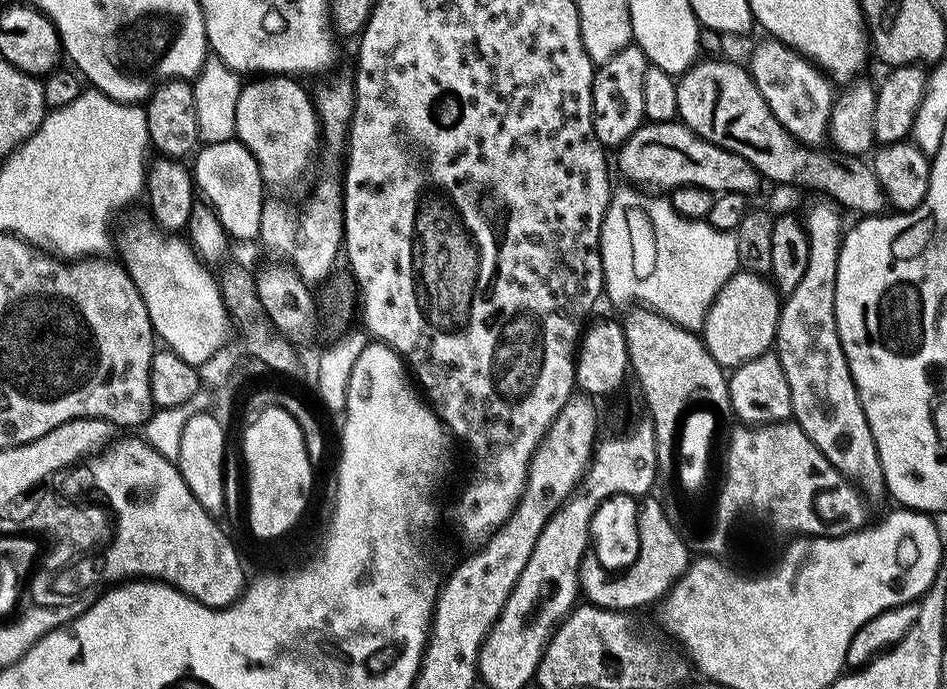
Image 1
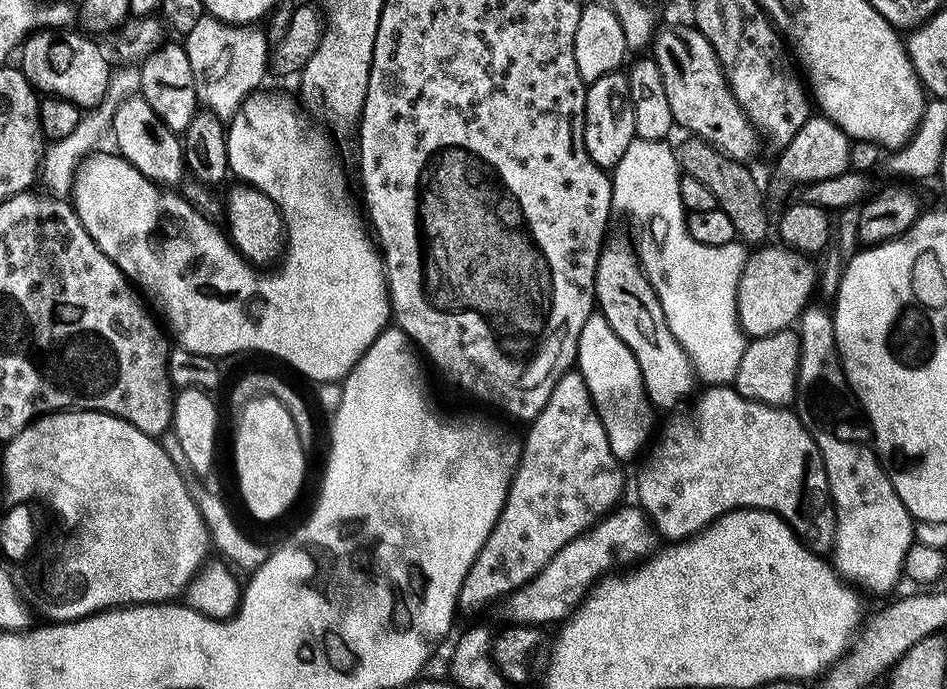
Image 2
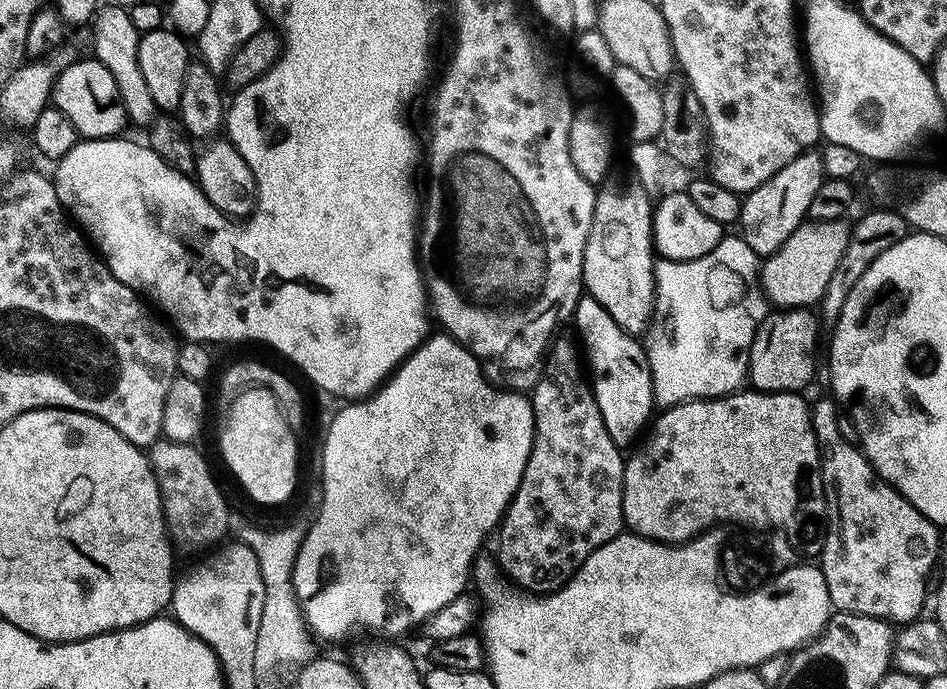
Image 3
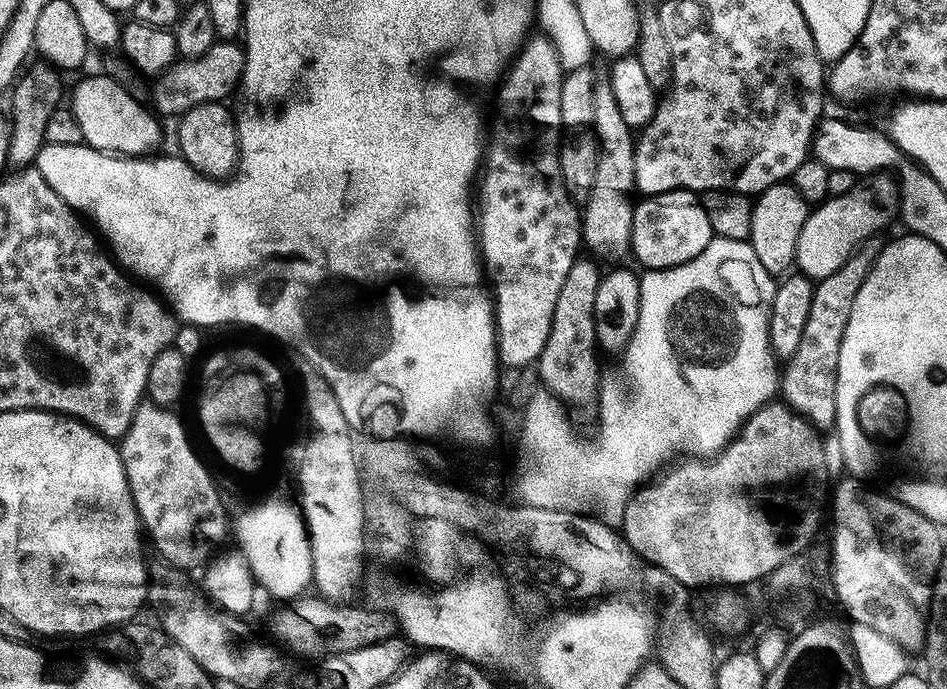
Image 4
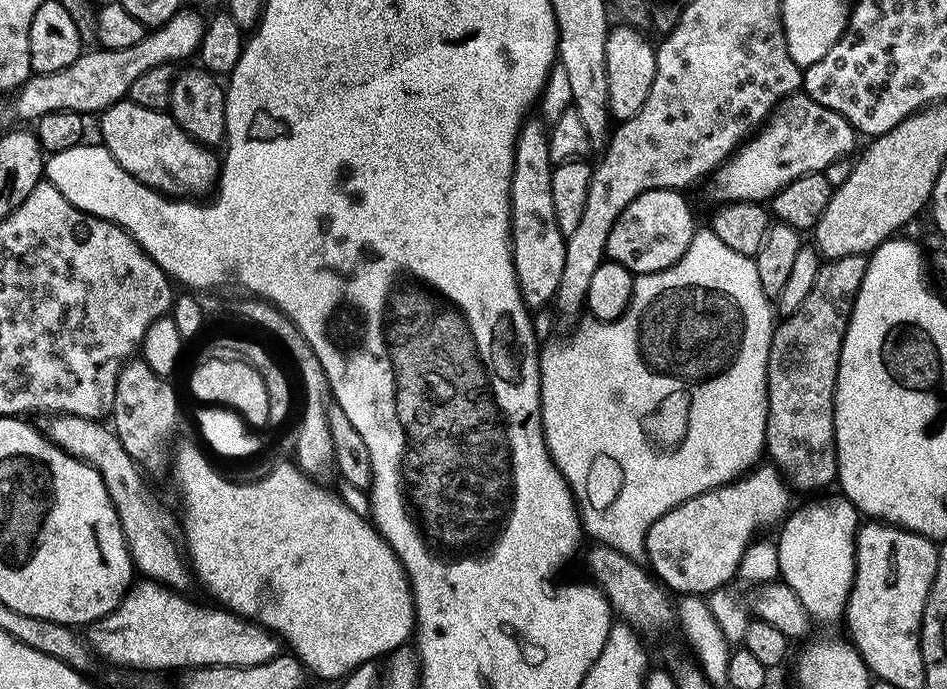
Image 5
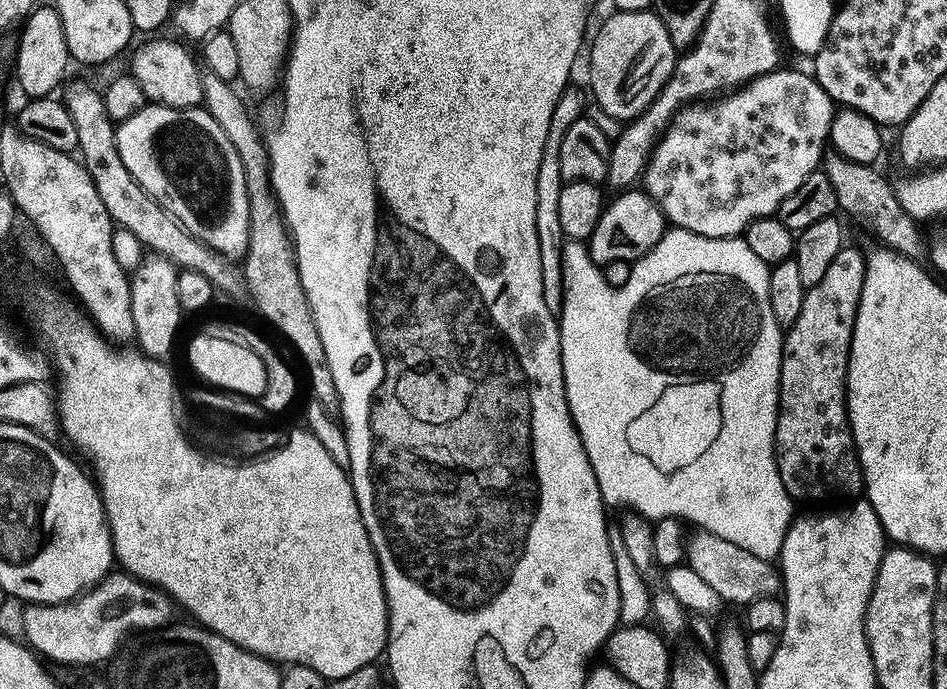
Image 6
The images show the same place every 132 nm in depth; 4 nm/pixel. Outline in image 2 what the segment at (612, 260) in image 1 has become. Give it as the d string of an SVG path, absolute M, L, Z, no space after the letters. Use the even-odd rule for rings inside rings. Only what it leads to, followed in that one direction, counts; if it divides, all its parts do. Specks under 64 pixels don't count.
M639 138L626 146L626 154L611 169L612 207L617 213L628 219L628 228L632 231L630 243L640 262L640 269L646 274L650 286L656 291L664 311L666 322L674 338L684 347L684 352L692 359L692 366L701 377L713 376L716 382L735 381L738 362L742 354L746 337L740 329L740 319L736 313L738 282L748 261L750 252L743 243L733 242L726 246L702 246L690 238L688 217L679 193L682 169L678 163L678 152L668 145L667 139L641 140Z

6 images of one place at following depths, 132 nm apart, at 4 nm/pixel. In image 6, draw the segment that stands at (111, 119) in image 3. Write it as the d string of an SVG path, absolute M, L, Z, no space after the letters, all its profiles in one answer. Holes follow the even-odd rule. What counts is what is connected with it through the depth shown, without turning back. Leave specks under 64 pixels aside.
M149 103L147 106L139 108L130 118L116 124L116 145L118 146L118 154L122 154L122 162L126 162L126 170L130 170L132 177L184 227L185 232L223 257L236 258L234 256L237 256L240 258L245 255L248 249L248 233L251 230L250 198L247 196L246 174L243 173L243 164L238 151L235 150L225 131L218 126L218 122L211 117L208 111L200 106L195 108L163 108L161 104Z

